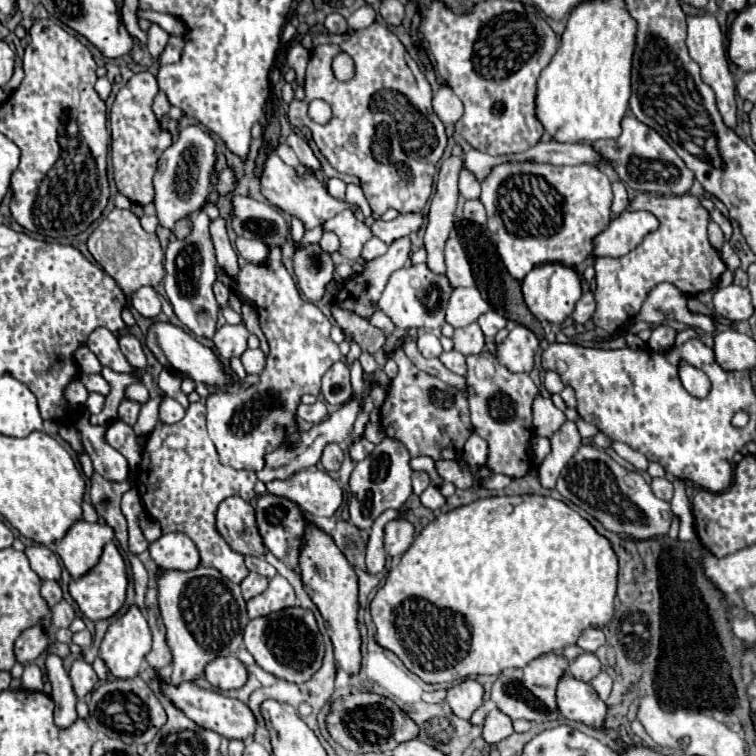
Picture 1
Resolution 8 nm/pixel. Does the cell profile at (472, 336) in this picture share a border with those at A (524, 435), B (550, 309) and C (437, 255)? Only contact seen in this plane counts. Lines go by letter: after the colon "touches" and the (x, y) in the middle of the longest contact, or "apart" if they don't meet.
A: touches (475, 354)
B: apart
C: apart

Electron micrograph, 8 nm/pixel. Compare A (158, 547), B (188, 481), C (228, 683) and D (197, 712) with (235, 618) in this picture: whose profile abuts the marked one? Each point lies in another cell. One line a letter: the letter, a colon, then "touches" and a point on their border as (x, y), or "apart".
A: touches (178, 569)
B: touches (221, 573)
C: touches (214, 659)
D: touches (181, 682)

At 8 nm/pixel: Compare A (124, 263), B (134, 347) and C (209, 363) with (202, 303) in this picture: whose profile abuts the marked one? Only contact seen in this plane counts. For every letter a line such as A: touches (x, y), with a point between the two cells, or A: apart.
A: touches (164, 267)
B: apart
C: touches (188, 331)

